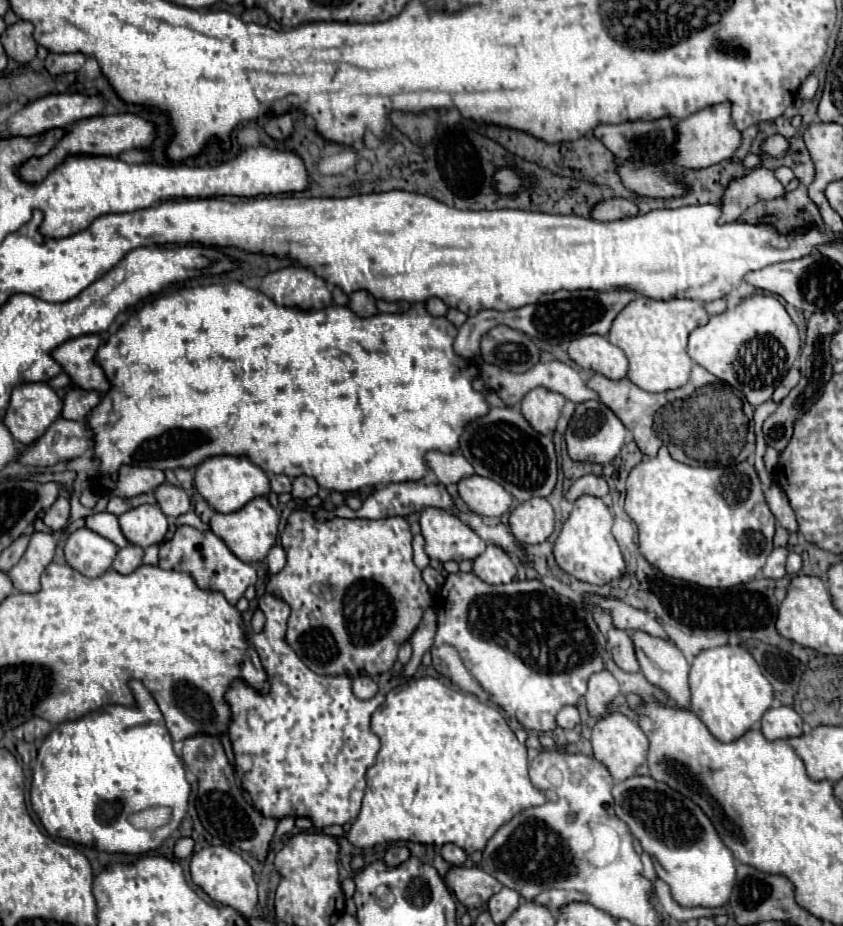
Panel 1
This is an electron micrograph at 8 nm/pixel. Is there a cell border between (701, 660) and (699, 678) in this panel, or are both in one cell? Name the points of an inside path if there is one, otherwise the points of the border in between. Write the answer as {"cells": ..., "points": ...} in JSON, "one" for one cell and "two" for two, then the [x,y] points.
{"cells":"one","points":[[699,669]]}

